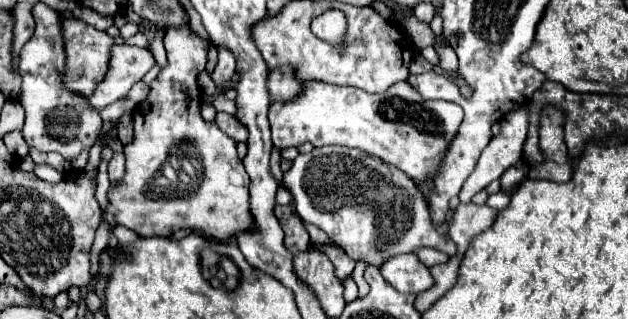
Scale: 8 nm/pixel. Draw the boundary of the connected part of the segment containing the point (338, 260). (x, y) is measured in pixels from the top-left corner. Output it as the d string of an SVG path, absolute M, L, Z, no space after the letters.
M313 244L317 250L321 250L323 254L329 256L333 268L335 268L335 274L339 278L339 282L347 280L351 274L353 274L353 268L355 268L355 262L335 244Z

